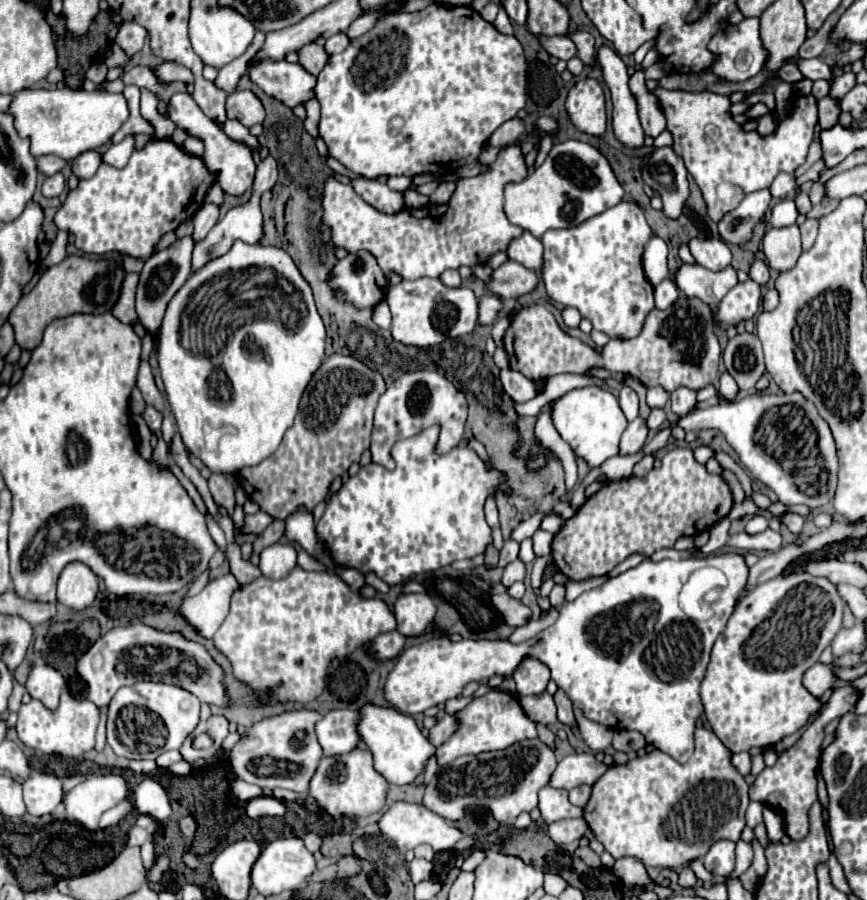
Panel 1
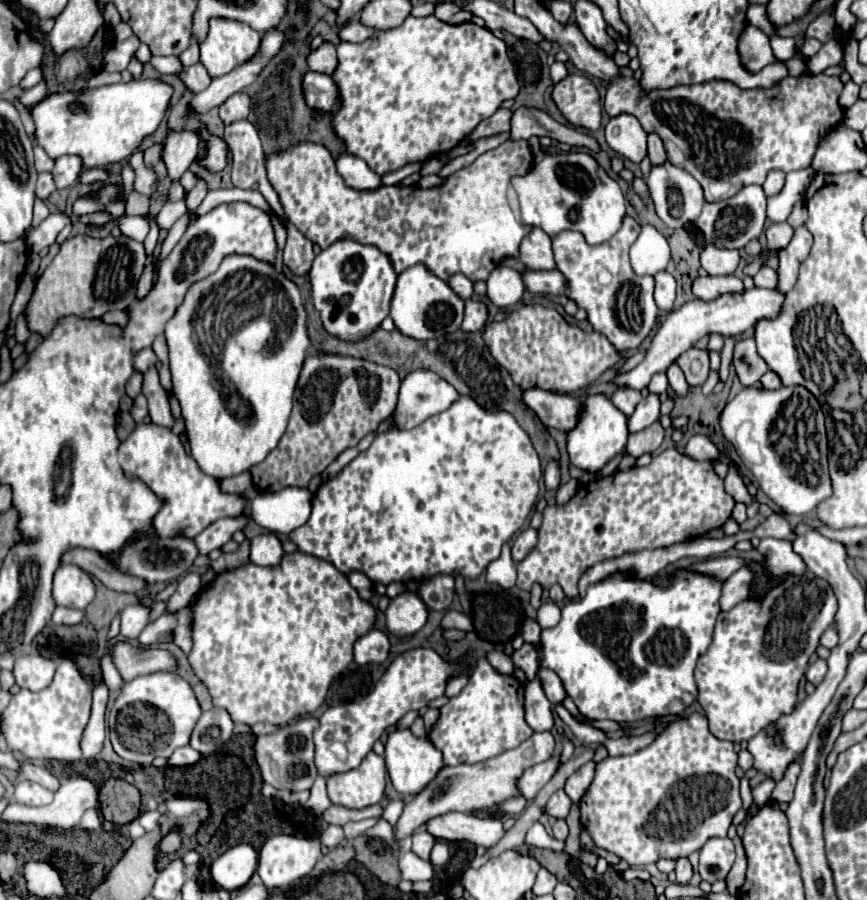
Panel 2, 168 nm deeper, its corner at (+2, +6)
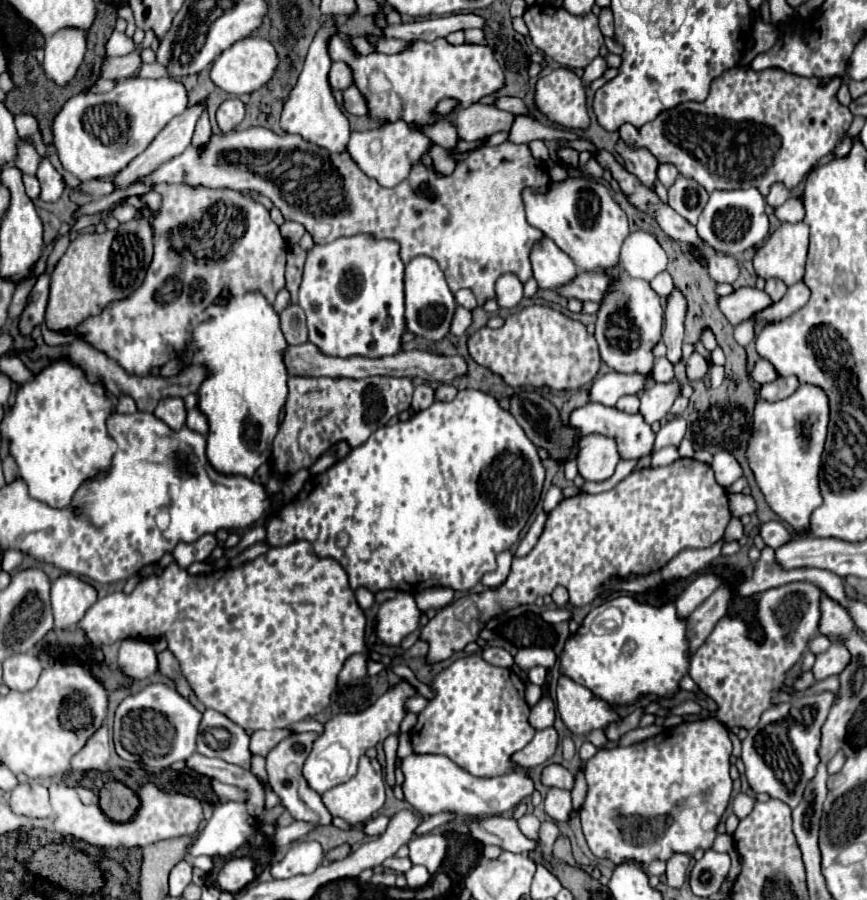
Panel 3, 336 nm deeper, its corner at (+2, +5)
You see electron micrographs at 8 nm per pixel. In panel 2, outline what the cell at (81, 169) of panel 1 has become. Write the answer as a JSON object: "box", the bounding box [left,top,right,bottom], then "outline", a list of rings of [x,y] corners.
{"box":[51,156,81,190],"outline":[[[61,156],[61,158],[57,158],[55,166],[51,170],[57,190],[69,188],[77,180],[79,172],[81,172],[81,160],[77,160],[77,156]]]}

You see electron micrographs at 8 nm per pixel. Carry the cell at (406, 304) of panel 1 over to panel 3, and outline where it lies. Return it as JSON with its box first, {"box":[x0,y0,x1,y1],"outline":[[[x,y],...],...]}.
{"box":[405,255,457,341],"outline":[[[425,255],[411,259],[405,267],[405,325],[407,325],[407,331],[417,337],[425,337],[429,341],[441,341],[451,329],[455,309],[457,309],[455,297],[451,289],[447,287],[445,275],[439,269],[437,261]]]}

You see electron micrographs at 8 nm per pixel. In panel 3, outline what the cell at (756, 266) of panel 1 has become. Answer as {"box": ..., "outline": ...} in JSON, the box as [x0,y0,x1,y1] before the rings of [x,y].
{"box":[765,277,787,301],"outline":[[[771,277],[769,281],[765,281],[765,293],[767,293],[773,301],[781,299],[781,297],[785,295],[785,291],[787,291],[787,285],[785,285],[783,281],[777,281],[775,277]]]}

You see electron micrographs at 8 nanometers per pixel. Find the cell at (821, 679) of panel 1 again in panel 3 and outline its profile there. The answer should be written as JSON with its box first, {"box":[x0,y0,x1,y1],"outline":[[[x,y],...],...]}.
{"box":[813,643,849,679],"outline":[[[833,643],[825,653],[819,653],[817,655],[817,661],[813,665],[813,675],[815,679],[825,679],[829,675],[839,675],[845,665],[849,663],[849,651],[839,645],[839,643]]]}

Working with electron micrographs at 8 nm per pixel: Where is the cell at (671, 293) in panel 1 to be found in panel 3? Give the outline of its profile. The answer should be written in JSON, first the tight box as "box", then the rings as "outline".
{"box":[651,271,673,297],"outline":[[[663,271],[663,273],[659,273],[653,281],[651,281],[651,287],[657,291],[657,295],[659,297],[669,297],[669,293],[673,291],[673,279],[671,279],[671,275],[667,273],[667,271]]]}

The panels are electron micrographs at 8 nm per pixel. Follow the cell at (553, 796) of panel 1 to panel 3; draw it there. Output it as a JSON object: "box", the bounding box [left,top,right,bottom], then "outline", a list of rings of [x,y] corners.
{"box":[545,787,573,821],"outline":[[[551,787],[547,797],[545,797],[545,813],[553,821],[567,821],[571,809],[573,809],[571,807],[571,793],[565,789]]]}

